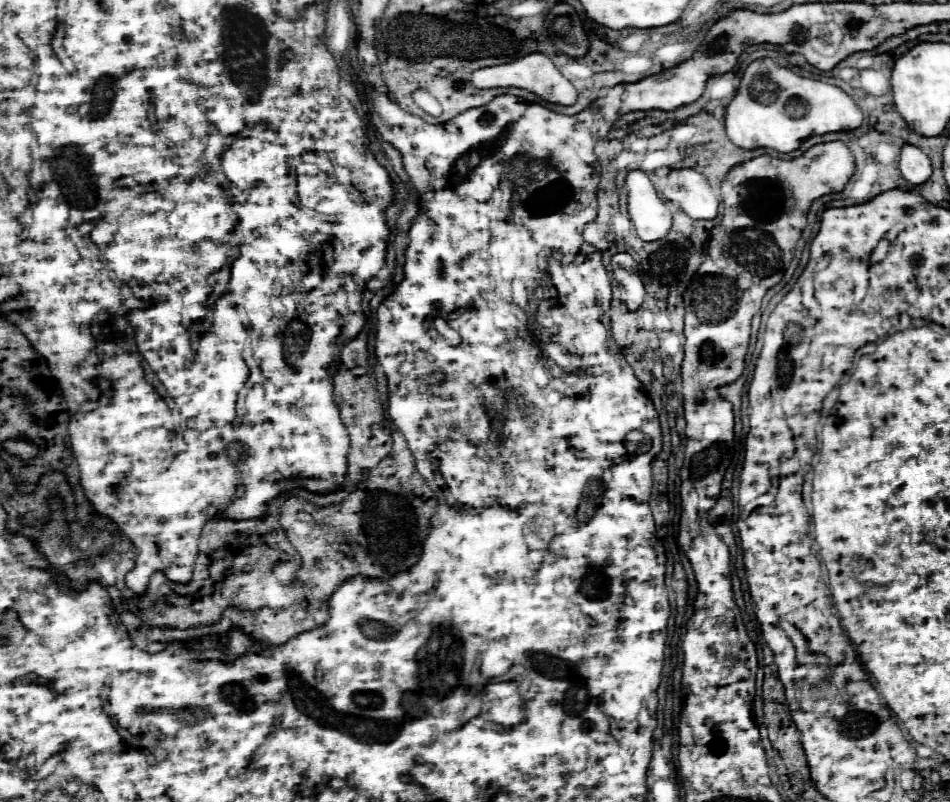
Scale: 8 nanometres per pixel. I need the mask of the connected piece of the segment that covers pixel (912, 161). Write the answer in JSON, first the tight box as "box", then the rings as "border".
{"box":[898,145,932,185],"border":[[[904,145],[902,147],[902,153],[900,153],[900,161],[898,163],[900,163],[900,171],[902,171],[904,179],[910,181],[912,185],[922,185],[932,175],[930,159],[926,157],[926,153],[922,153],[914,145]]]}

